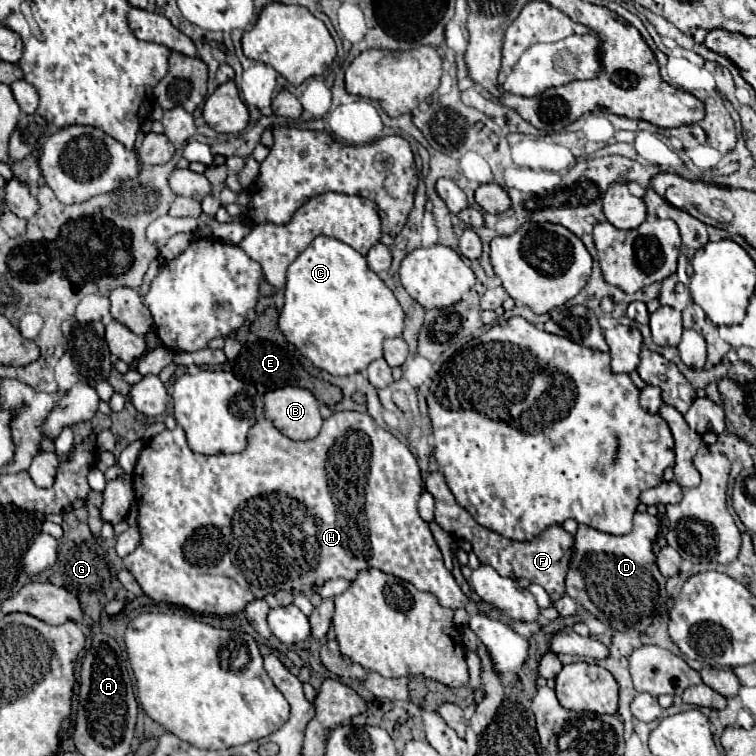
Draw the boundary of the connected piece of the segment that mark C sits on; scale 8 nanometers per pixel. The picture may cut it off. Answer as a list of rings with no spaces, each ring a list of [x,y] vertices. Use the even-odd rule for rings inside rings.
[[[317,237],[309,247],[289,265],[285,305],[279,315],[279,329],[287,341],[293,343],[315,367],[329,371],[331,375],[353,375],[365,371],[371,361],[383,357],[383,341],[387,337],[401,337],[405,325],[405,313],[397,303],[393,291],[369,269],[367,259],[353,247],[333,237]]]

